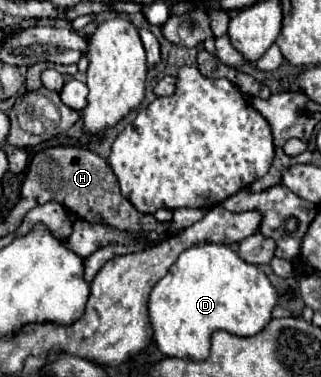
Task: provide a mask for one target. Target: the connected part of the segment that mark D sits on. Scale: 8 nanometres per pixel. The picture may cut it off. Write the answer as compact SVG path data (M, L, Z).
M208 243L186 249L178 261L168 269L168 273L156 283L150 293L150 319L154 329L154 339L158 349L166 357L180 357L192 361L206 361L210 355L210 341L214 331L228 331L238 337L250 337L260 333L272 319L272 309L278 303L276 289L268 281L268 277L258 269L258 265L246 263L232 251L228 245Z

